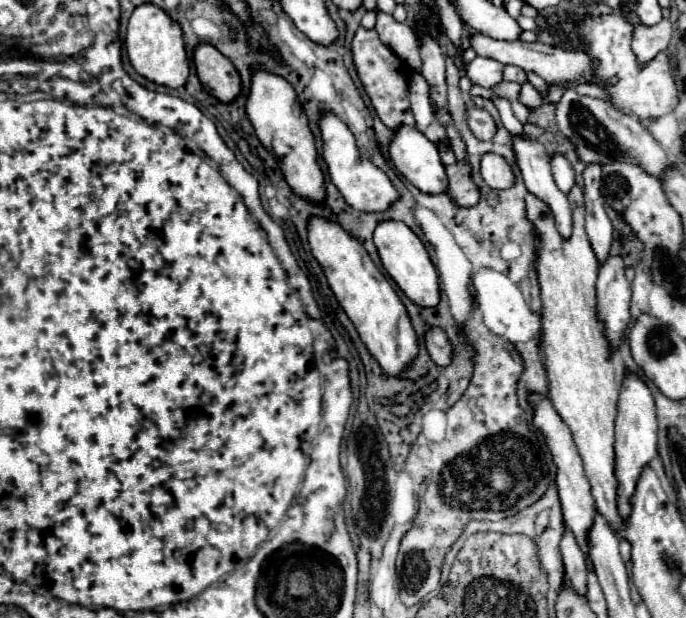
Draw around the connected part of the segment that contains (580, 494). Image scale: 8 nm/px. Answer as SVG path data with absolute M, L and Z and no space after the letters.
M537 391L529 393L527 397L529 405L533 407L533 427L537 431L541 431L549 451L551 451L551 457L553 457L553 463L557 467L557 475L555 475L555 483L557 483L557 491L559 491L559 499L561 499L561 507L563 507L563 519L565 519L565 525L575 533L577 541L579 541L579 547L583 549L585 557L587 557L587 529L591 527L593 523L593 515L595 515L595 499L591 495L591 487L589 487L589 481L583 473L583 463L581 463L581 457L575 449L575 441L571 437L571 431L567 429L567 425L563 423L563 419L557 415L557 411L553 409L553 405L549 403L549 399Z

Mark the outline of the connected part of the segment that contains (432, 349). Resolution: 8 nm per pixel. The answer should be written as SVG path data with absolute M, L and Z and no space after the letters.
M431 327L425 333L425 345L427 345L427 351L429 351L431 359L437 365L449 365L449 361L451 361L451 343L449 343L447 335L443 333L443 329Z

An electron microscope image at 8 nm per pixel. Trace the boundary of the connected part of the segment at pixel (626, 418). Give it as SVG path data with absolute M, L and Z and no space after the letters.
M627 373L619 395L619 413L615 421L615 477L617 477L617 511L623 521L631 515L631 497L635 495L637 481L643 469L657 457L657 417L655 403L649 387L637 377Z

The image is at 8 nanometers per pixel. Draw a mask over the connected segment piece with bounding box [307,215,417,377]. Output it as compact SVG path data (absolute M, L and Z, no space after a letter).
M313 215L307 221L307 233L311 253L323 267L331 291L345 309L347 317L353 321L361 341L383 367L383 371L397 377L417 355L417 337L399 295L375 267L363 245L355 241L355 237L351 237L341 225Z

